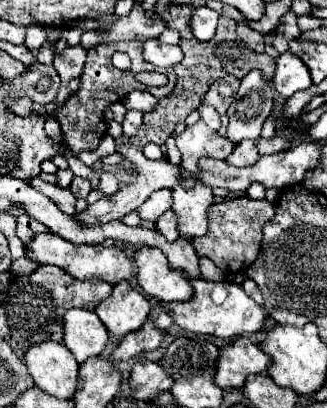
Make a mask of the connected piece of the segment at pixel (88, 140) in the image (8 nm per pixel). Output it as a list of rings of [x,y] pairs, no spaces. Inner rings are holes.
[[[125,40],[125,42],[115,42],[115,44],[97,44],[95,48],[87,50],[87,62],[81,74],[81,92],[75,92],[69,96],[69,100],[61,106],[61,110],[53,112],[61,124],[63,130],[63,142],[69,146],[73,154],[81,150],[95,150],[107,130],[103,110],[117,100],[123,100],[131,90],[139,86],[137,74],[139,72],[155,72],[157,66],[149,64],[143,58],[143,42],[141,40]],[[113,52],[125,52],[131,58],[131,68],[129,70],[119,70],[111,64]]]

